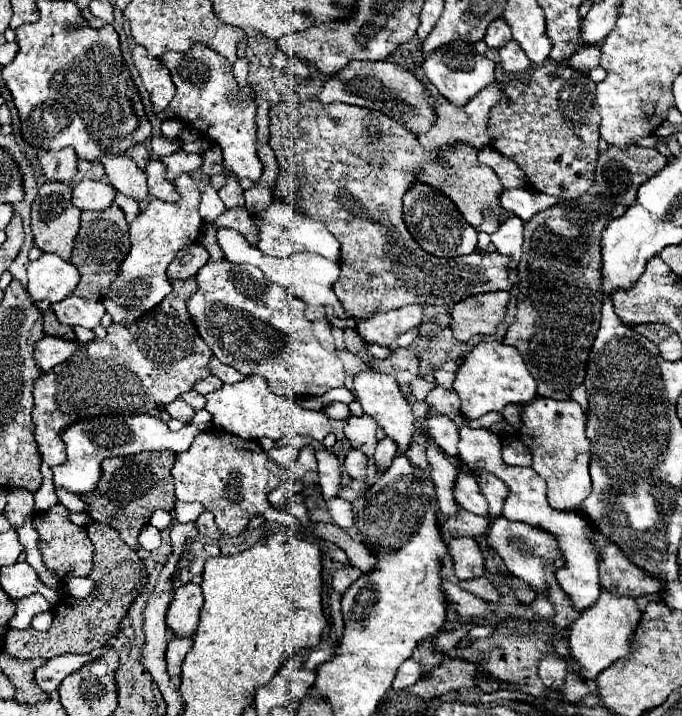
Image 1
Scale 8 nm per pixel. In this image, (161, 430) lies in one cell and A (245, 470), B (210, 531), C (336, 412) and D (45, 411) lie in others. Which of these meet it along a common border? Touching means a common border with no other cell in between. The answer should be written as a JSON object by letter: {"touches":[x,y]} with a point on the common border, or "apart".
{"A":{"touches":[193,440]},"B":"apart","C":"apart","D":{"touches":[90,418]}}

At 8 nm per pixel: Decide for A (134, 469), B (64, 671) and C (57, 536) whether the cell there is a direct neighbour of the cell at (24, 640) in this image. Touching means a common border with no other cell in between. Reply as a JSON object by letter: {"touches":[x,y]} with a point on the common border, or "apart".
{"A":{"touches":[118,532]},"B":{"touches":[73,652]},"C":{"touches":[92,551]}}

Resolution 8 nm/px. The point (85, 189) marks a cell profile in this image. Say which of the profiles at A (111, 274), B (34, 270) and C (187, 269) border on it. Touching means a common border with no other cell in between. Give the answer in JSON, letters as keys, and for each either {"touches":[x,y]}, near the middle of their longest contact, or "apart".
{"A":{"touches":[98,210]},"B":"apart","C":"apart"}

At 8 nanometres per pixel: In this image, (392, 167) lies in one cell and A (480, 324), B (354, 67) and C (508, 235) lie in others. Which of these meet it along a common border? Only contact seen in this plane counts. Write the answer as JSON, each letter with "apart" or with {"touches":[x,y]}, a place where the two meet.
{"A":{"touches":[477,294]},"B":{"touches":[369,109]},"C":{"touches":[507,255]}}

